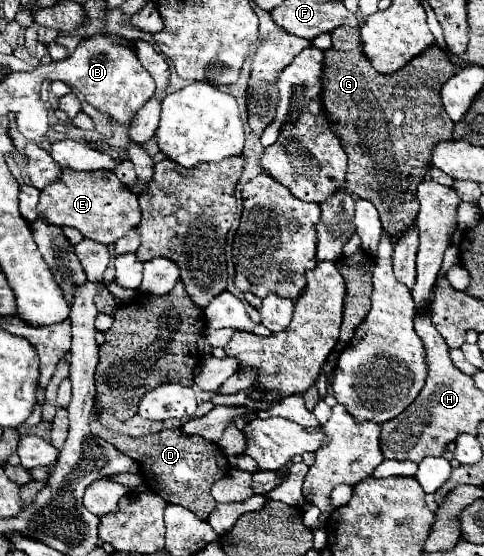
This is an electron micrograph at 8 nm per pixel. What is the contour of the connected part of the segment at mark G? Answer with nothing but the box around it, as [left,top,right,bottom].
[324,25,456,235]

